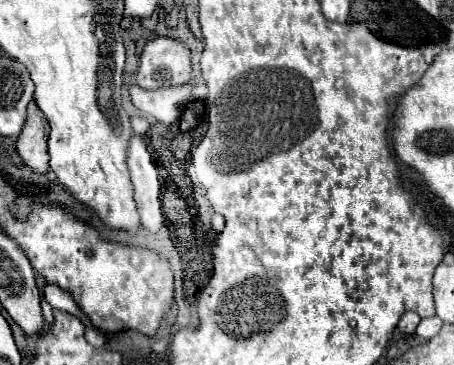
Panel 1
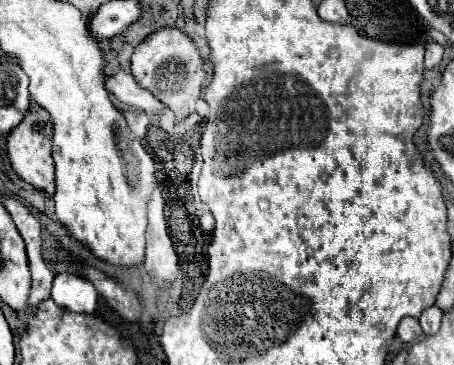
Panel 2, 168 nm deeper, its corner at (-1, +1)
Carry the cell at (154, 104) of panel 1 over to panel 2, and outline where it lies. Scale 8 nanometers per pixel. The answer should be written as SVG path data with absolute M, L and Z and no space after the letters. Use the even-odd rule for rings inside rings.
M113 72L113 74L107 74L105 76L105 88L109 94L113 94L117 100L125 102L127 106L135 108L135 110L141 110L141 112L147 112L151 116L157 116L159 112L165 110L165 106L155 98L151 96L151 92L143 90L129 72Z

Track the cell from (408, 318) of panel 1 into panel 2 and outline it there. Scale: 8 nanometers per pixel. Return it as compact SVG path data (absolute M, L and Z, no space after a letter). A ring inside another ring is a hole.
M403 318L399 322L399 328L397 328L397 336L403 340L403 342L415 342L423 336L421 332L421 326L419 326L419 320L415 318Z

